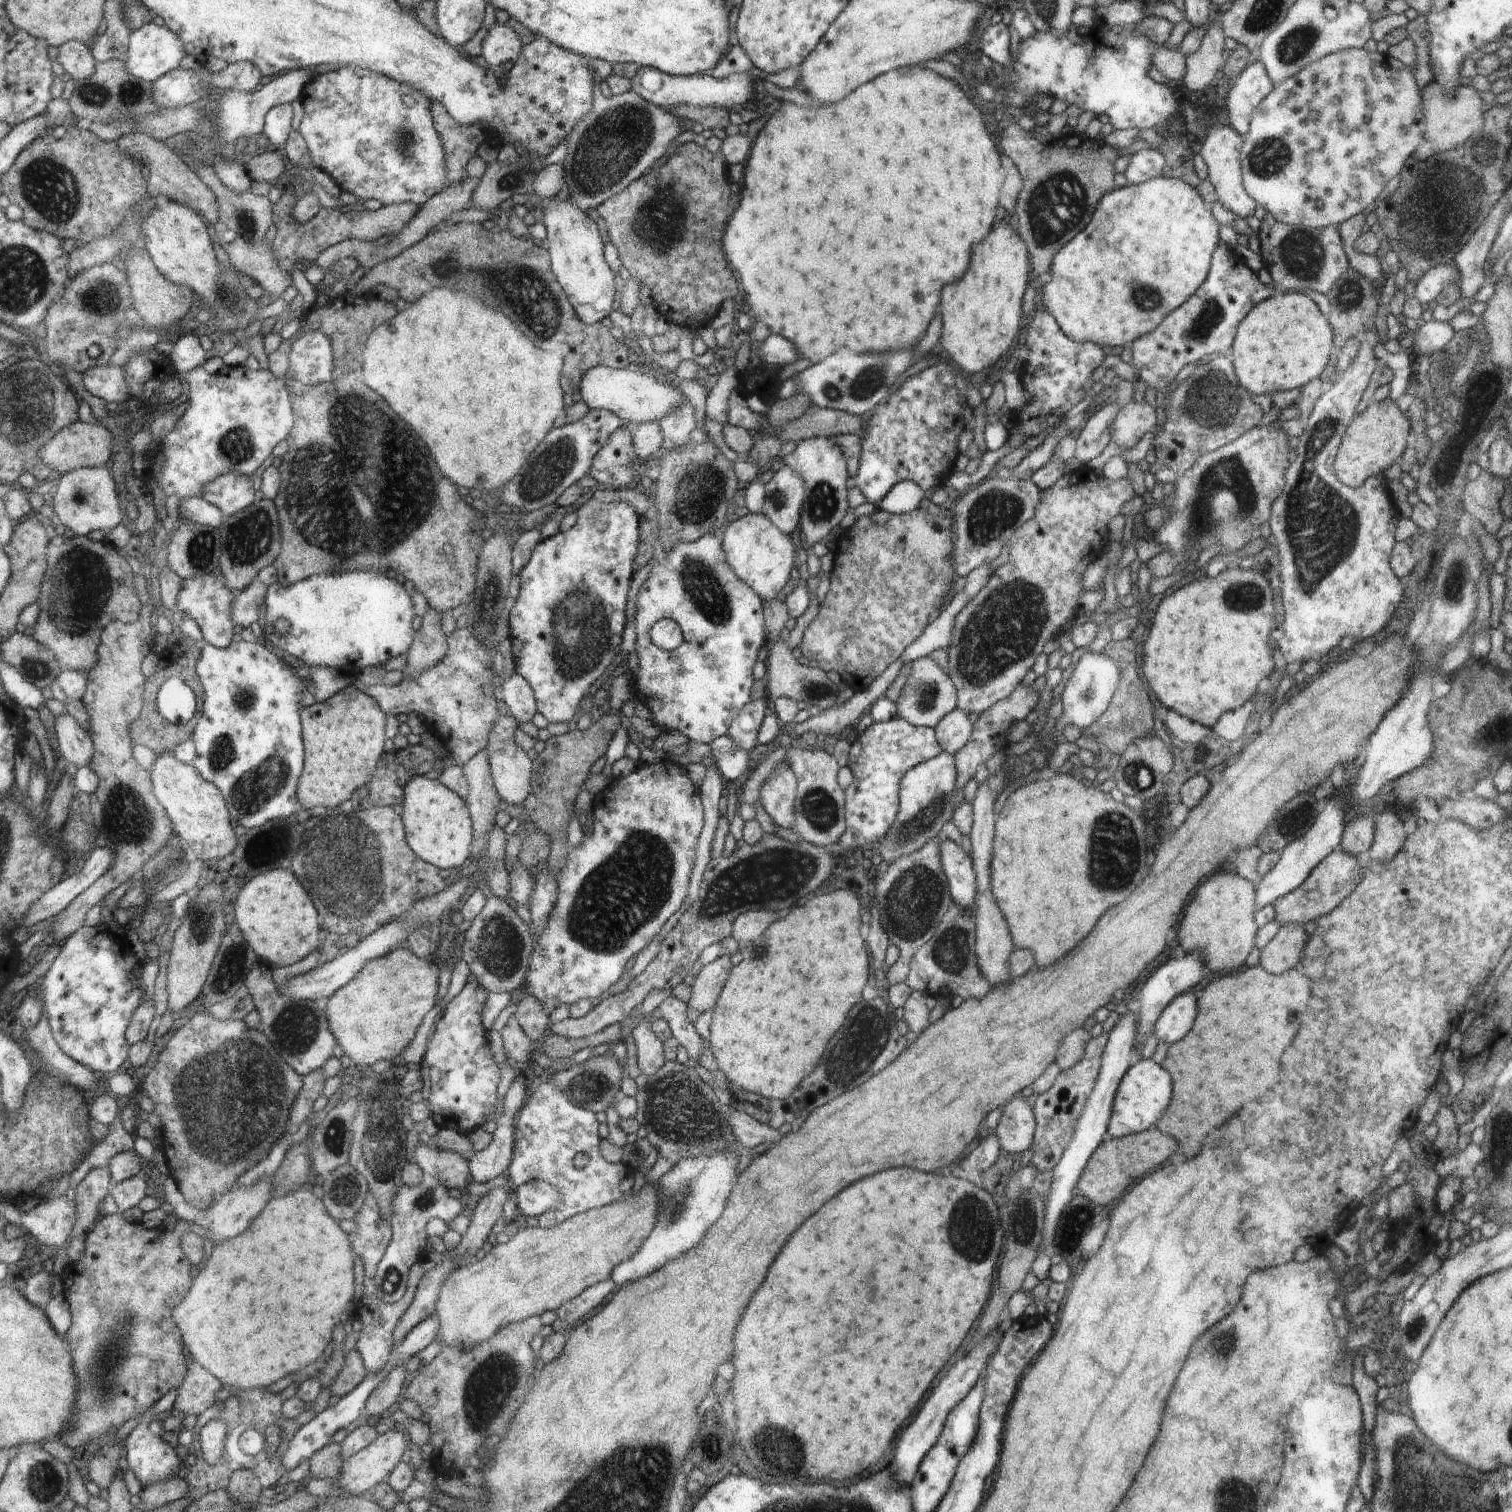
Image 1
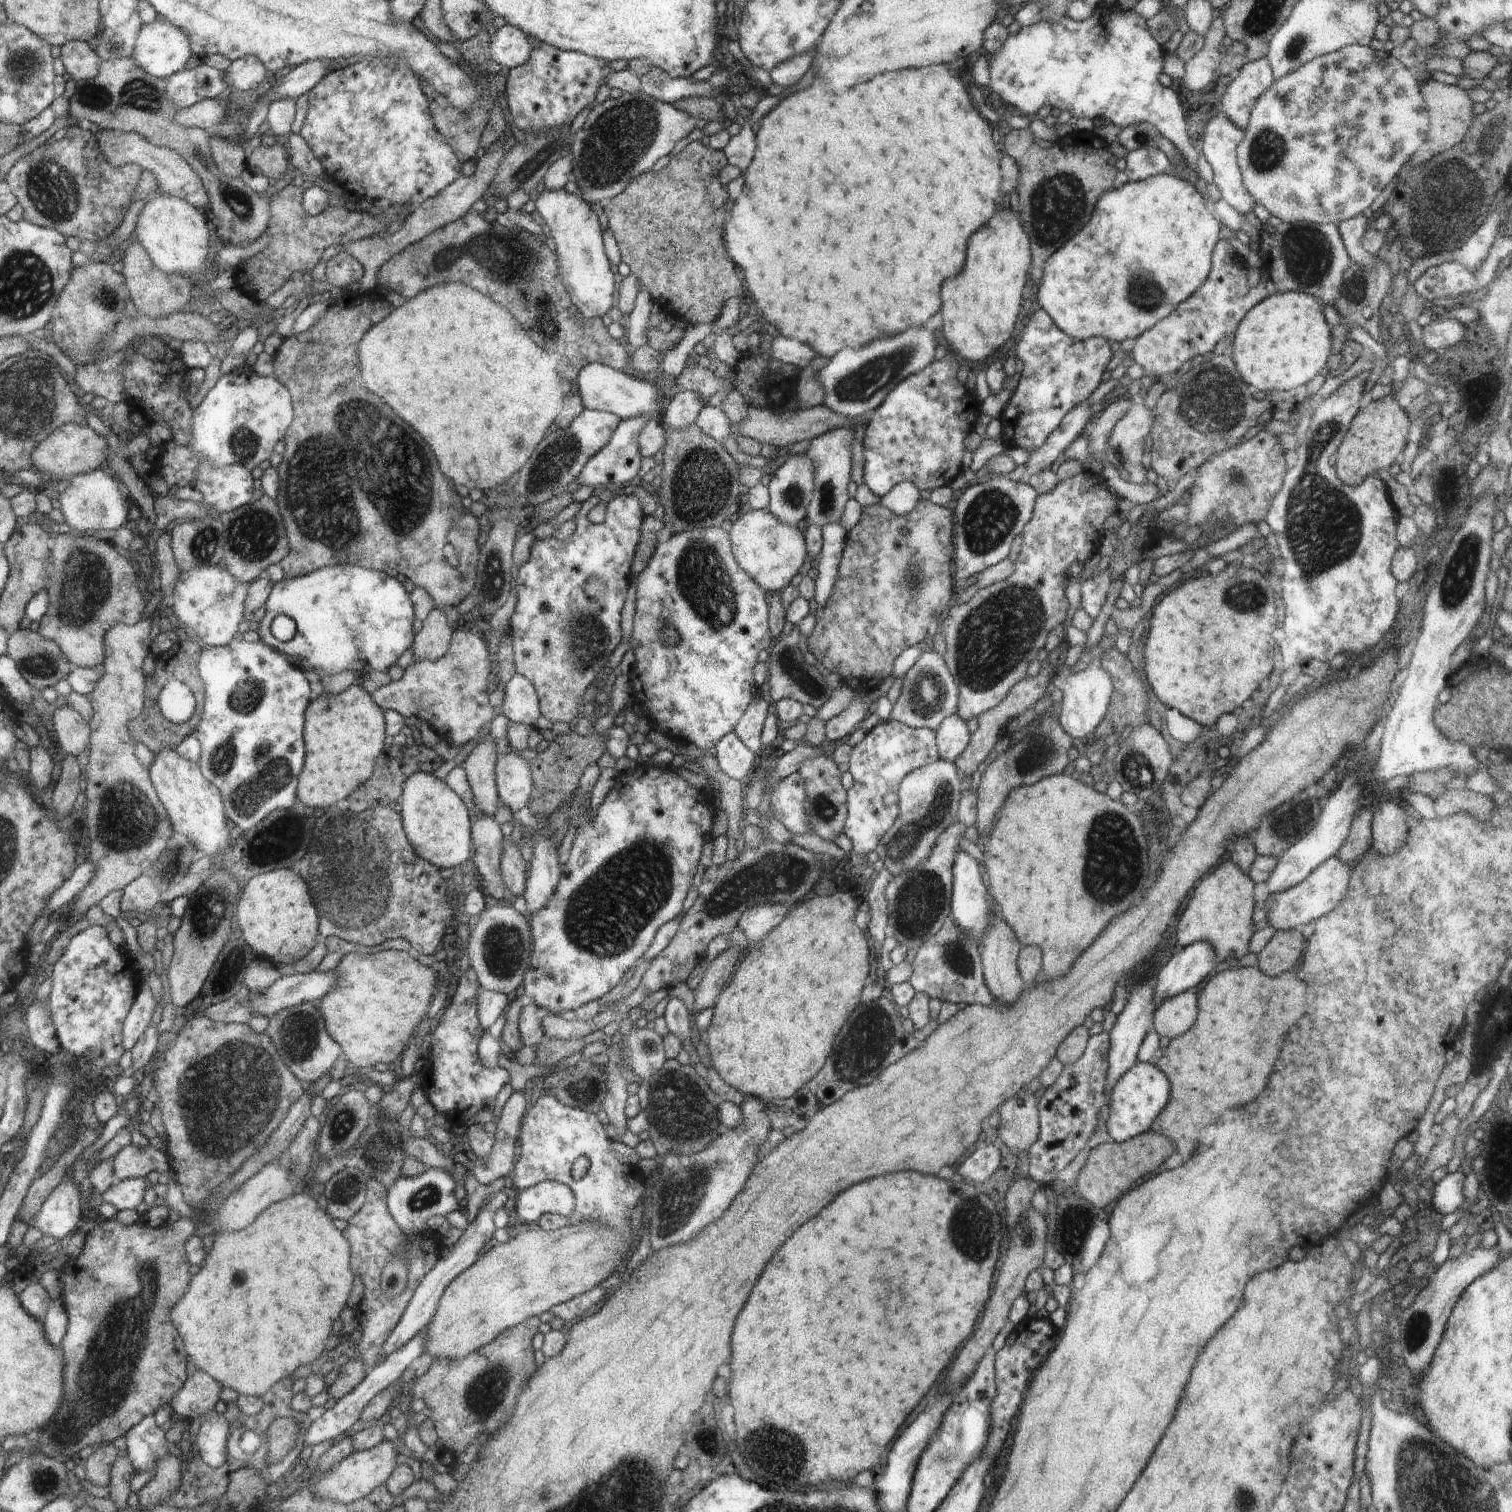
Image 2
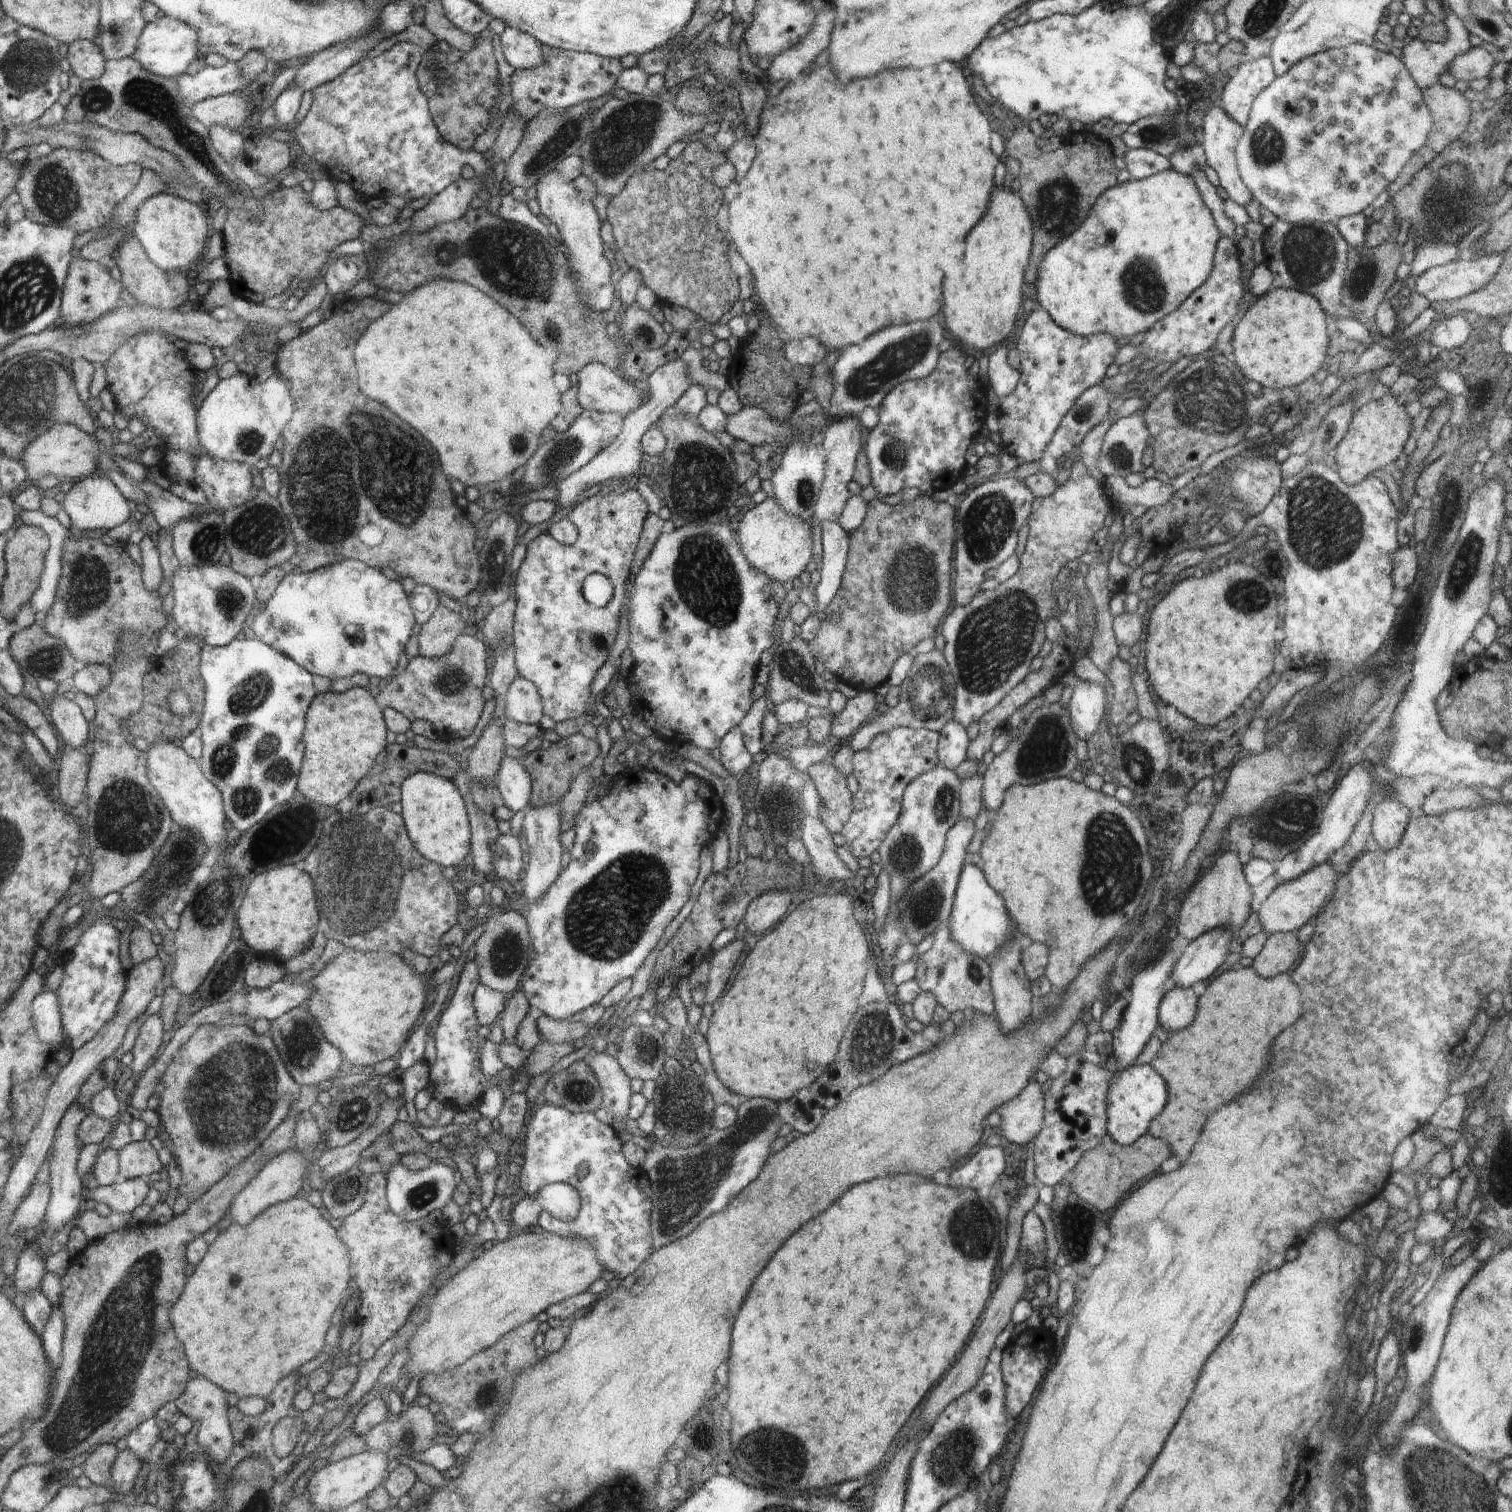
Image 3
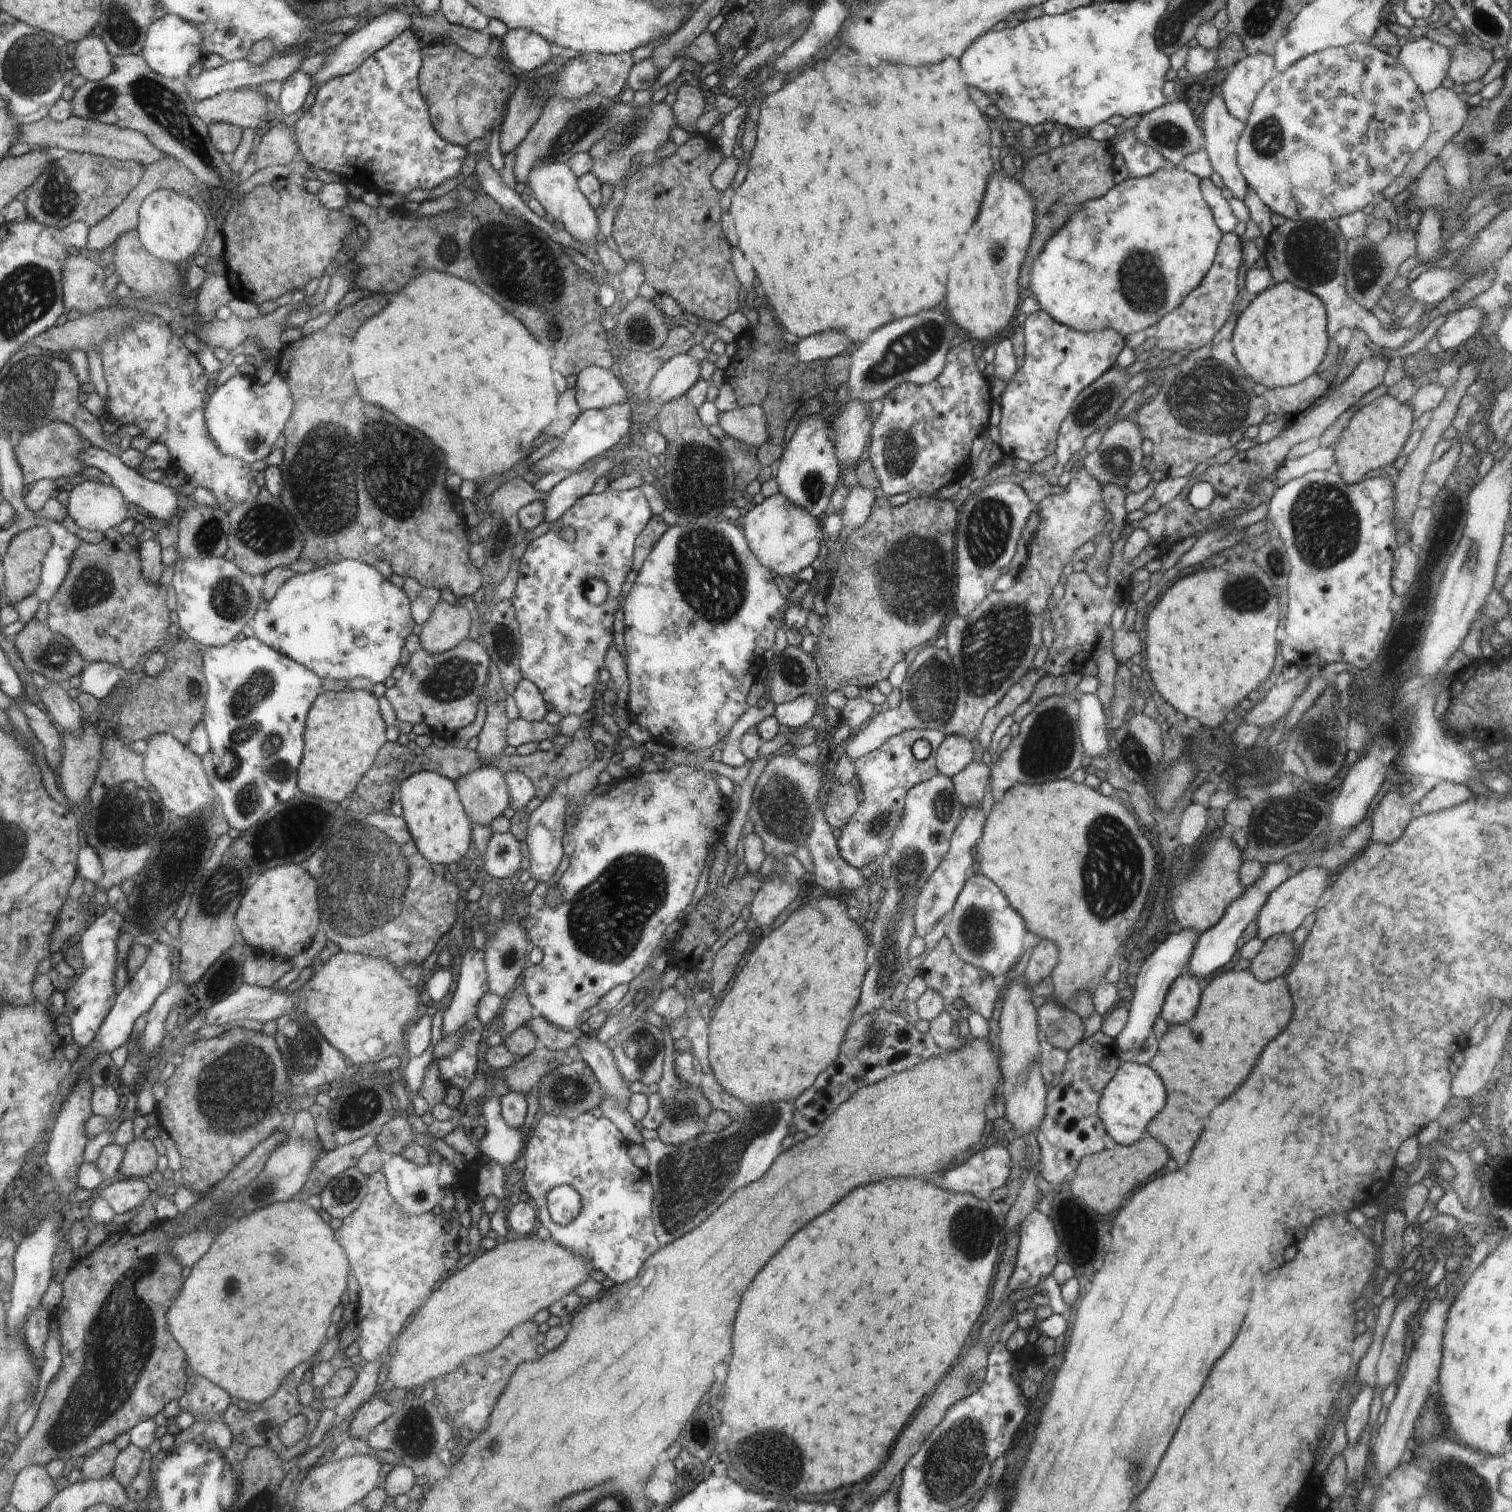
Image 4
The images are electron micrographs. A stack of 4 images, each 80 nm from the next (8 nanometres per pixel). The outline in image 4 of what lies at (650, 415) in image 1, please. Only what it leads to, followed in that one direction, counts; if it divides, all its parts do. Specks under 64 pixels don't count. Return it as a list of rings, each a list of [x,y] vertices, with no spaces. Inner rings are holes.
[[[592,365],[584,368],[576,380],[576,400],[582,411],[598,410],[628,403],[626,392],[612,369]]]

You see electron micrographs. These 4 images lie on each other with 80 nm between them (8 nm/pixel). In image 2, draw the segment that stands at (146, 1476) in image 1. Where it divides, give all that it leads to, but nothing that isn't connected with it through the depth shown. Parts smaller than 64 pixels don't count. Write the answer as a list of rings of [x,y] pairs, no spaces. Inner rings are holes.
[[[155,1413],[144,1416],[126,1433],[126,1450],[124,1454],[131,1460],[135,1472],[144,1472],[151,1468],[156,1460],[168,1454],[164,1432],[154,1422]]]

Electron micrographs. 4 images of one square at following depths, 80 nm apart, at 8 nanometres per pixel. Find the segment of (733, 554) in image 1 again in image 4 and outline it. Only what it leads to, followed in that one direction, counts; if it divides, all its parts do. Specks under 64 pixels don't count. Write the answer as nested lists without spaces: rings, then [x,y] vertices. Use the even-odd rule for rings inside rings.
[[[782,493],[766,497],[761,504],[749,510],[744,518],[745,536],[757,559],[780,576],[789,576],[810,566],[818,556],[822,542],[822,528],[814,515],[796,506]]]

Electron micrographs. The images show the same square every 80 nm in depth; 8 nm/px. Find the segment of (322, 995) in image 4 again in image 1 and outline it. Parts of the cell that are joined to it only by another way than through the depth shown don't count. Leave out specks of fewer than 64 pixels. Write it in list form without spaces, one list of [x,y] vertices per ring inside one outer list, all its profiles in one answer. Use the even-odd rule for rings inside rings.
[[[394,949],[384,956],[367,960],[364,966],[341,989],[336,990],[327,999],[330,1028],[337,1036],[338,1044],[351,1058],[353,1066],[363,1071],[368,1071],[371,1064],[378,1060],[390,1060],[414,1040],[418,1026],[422,1024],[424,1016],[432,1010],[436,1002],[436,990],[438,990],[438,966],[434,962],[428,964],[424,959],[416,958],[408,949]]]

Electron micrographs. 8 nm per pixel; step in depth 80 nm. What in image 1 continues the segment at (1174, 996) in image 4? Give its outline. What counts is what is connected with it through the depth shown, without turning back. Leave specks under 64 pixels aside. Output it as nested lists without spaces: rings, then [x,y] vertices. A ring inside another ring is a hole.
[[[1179,994],[1162,1010],[1153,1026],[1153,1034],[1159,1041],[1172,1044],[1182,1040],[1194,1020],[1196,1020],[1196,996],[1193,994]]]

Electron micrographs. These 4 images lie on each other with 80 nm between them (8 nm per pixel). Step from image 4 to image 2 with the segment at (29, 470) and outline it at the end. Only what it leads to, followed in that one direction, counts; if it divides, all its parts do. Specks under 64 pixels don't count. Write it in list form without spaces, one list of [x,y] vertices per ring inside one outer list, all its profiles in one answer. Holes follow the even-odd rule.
[[[74,423],[63,424],[60,430],[55,430],[53,436],[40,443],[37,450],[33,452],[35,466],[42,471],[39,475],[69,480],[76,475],[96,471],[108,458],[109,452],[113,448],[109,443],[110,436],[102,435],[88,426],[75,425]]]

